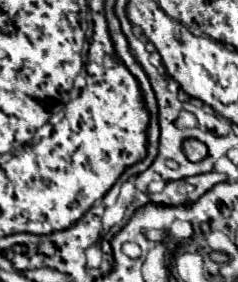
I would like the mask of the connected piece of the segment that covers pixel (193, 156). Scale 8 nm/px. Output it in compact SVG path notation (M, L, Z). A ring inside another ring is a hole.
M186 140L184 142L184 152L186 152L190 162L202 162L208 154L208 148L198 140Z

